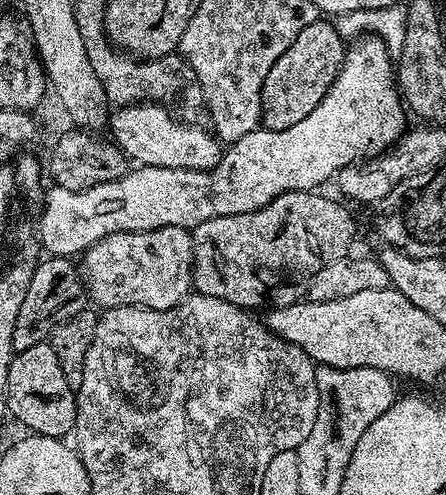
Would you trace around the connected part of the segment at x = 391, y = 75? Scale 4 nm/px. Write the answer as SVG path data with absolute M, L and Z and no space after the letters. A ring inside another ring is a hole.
M381 37L374 38L358 38L353 43L347 45L346 52L342 56L342 67L338 70L336 80L332 80L332 88L328 88L328 92L324 92L324 100L320 100L320 104L316 104L316 108L312 108L312 112L308 112L308 116L304 116L304 120L300 120L300 124L292 124L292 128L284 128L283 130L268 130L259 128L248 132L248 136L240 136L240 140L229 143L223 149L222 158L218 161L218 165L212 170L185 170L184 168L160 168L159 166L138 166L131 169L123 178L112 180L108 184L96 184L96 188L88 188L87 190L69 190L63 186L51 185L44 194L44 205L40 211L38 220L38 236L40 246L47 255L50 256L78 256L90 249L92 244L96 244L100 240L104 240L109 234L115 234L123 230L124 232L136 232L137 230L155 230L156 228L164 228L165 226L179 226L185 230L193 231L194 227L204 224L204 220L212 220L220 216L232 216L233 214L243 214L244 212L252 212L264 208L264 204L268 204L272 200L276 200L276 196L280 196L284 192L292 192L293 190L314 190L321 182L326 182L335 177L338 171L343 170L348 164L357 162L364 158L375 158L377 154L382 154L385 150L397 143L408 130L406 118L408 119L408 110L404 105L404 99L398 88L398 79L396 77L396 66L392 61L392 52L382 41Z

